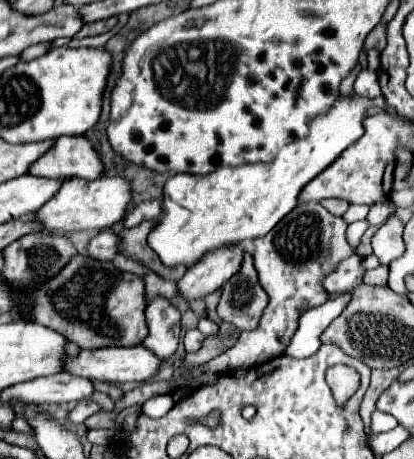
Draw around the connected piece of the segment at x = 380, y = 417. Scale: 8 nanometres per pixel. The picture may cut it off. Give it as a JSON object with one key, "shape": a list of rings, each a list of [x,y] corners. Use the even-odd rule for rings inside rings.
{"shape":[[[378,410],[372,414],[372,424],[370,424],[372,432],[388,432],[396,426],[398,426],[398,422],[394,422],[394,418],[388,416],[388,414],[382,414]]]}

